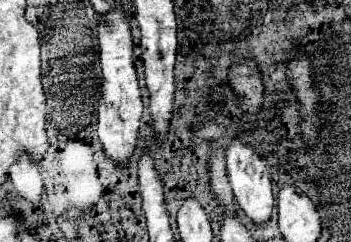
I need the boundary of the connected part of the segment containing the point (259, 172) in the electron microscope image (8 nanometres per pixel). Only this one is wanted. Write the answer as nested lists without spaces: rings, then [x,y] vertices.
[[[238,137],[232,139],[232,143],[226,149],[226,167],[228,167],[228,179],[236,197],[236,203],[244,209],[244,213],[254,221],[254,223],[264,223],[272,215],[274,207],[274,197],[272,197],[272,183],[270,183],[270,173],[264,163],[264,159],[254,151],[252,145],[240,141]]]

